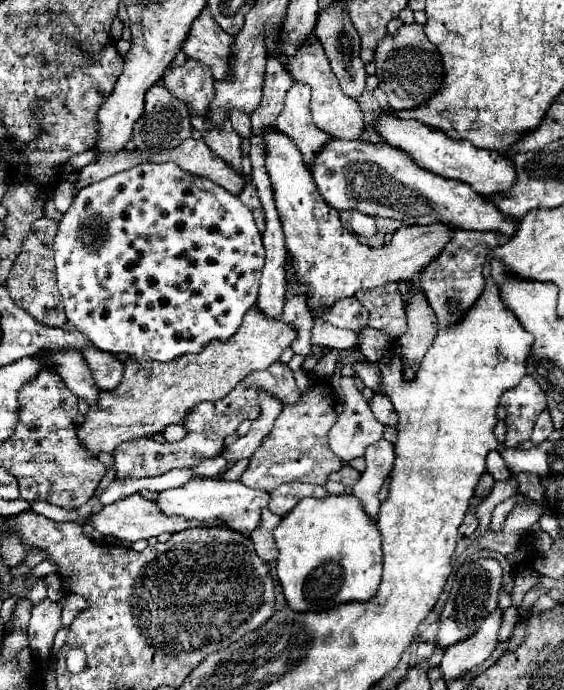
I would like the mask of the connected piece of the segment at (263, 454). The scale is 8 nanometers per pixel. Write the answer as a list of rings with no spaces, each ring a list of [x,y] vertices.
[[[317,381],[301,395],[299,403],[283,407],[283,411],[275,419],[273,429],[257,447],[255,455],[249,461],[249,467],[241,475],[241,483],[263,491],[273,491],[275,487],[289,481],[325,485],[327,477],[343,467],[343,461],[329,449],[327,443],[327,431],[337,421],[335,401],[337,399],[333,397],[329,383]]]

